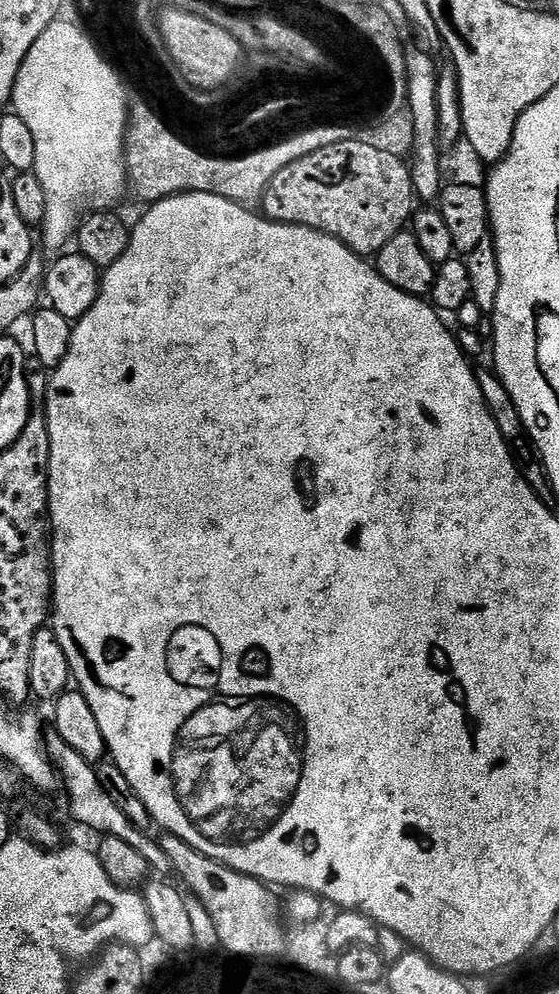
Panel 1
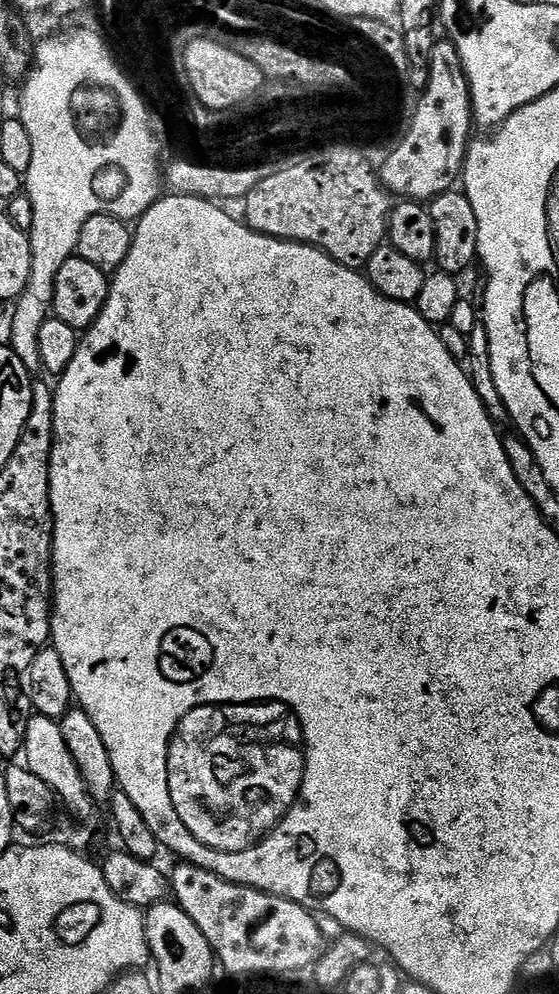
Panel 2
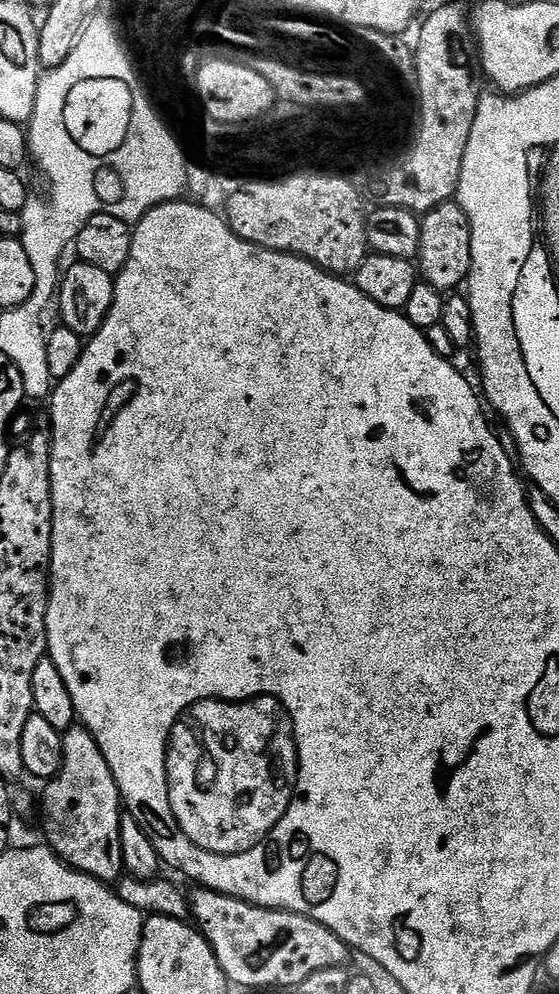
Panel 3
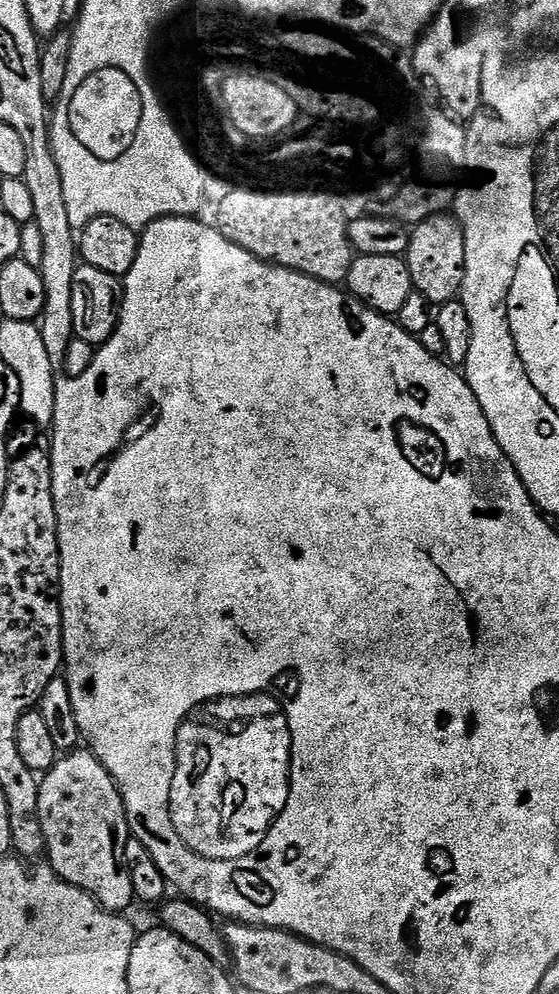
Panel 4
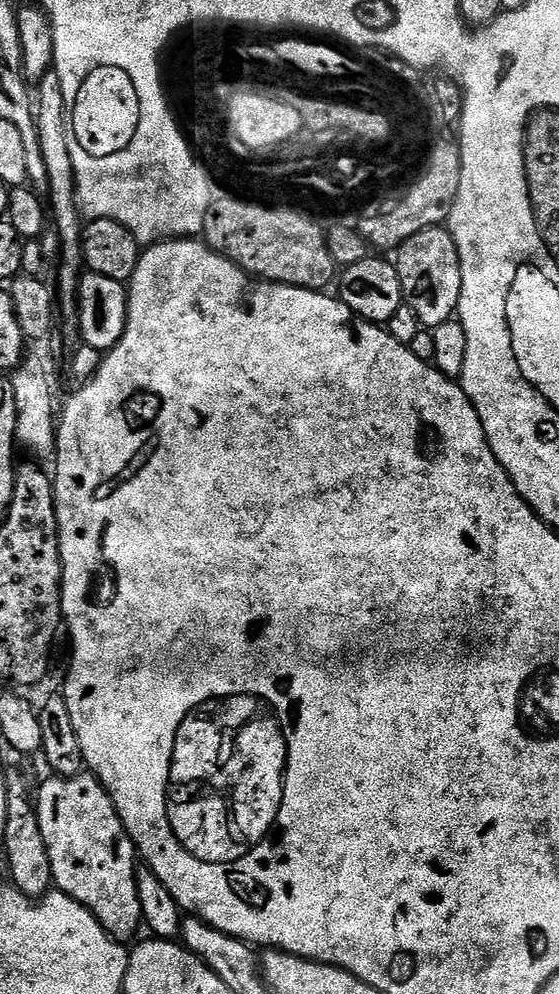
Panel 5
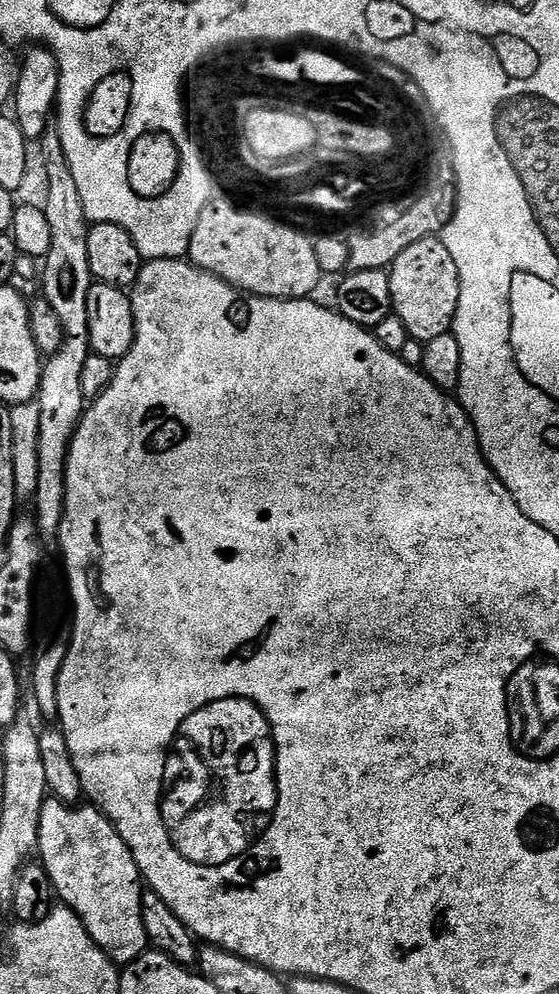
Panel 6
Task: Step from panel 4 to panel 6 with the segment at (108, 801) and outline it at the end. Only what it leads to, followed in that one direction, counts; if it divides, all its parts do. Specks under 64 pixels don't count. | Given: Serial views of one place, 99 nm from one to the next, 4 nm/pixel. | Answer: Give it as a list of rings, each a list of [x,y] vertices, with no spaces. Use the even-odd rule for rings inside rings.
[[[55,798],[45,799],[40,815],[40,843],[38,860],[43,864],[52,883],[52,891],[62,899],[63,907],[68,908],[86,926],[90,938],[99,946],[117,966],[133,964],[135,960],[149,951],[146,926],[142,922],[142,906],[145,889],[142,877],[130,854],[130,846],[122,842],[118,830],[103,816],[97,808],[91,806],[73,806],[64,804]]]

